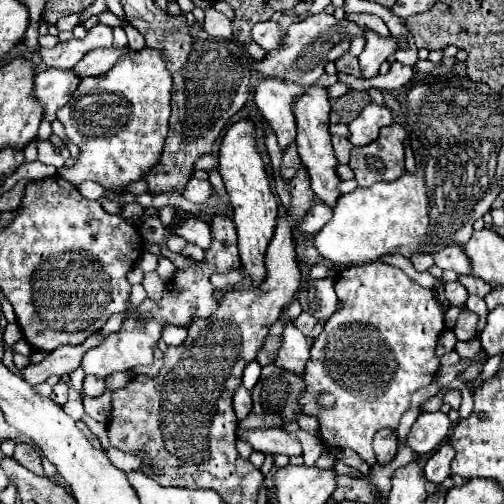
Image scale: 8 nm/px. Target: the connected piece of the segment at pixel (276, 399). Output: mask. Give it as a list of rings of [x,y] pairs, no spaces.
[[[266,365],[262,367],[262,377],[252,389],[252,401],[254,407],[246,419],[242,419],[238,425],[244,429],[262,429],[262,427],[280,427],[284,421],[294,419],[298,403],[296,399],[300,397],[300,391],[304,389],[304,381],[298,375],[288,375],[286,371],[280,371],[276,365]]]

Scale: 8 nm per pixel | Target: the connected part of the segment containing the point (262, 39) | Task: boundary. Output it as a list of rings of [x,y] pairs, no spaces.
[[[264,21],[264,23],[256,23],[256,27],[252,27],[252,39],[266,51],[272,51],[276,47],[280,47],[284,35],[280,35],[278,23],[274,21]]]

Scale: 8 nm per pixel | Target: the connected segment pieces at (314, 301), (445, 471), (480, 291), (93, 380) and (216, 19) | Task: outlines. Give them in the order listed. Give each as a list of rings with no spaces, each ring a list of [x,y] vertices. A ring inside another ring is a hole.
[[[306,279],[300,285],[298,301],[306,313],[324,323],[336,311],[338,303],[334,293],[334,279]]]
[[[444,443],[424,465],[424,475],[434,485],[440,485],[450,475],[450,463],[454,459],[454,451],[448,443]]]
[[[458,275],[458,281],[460,281],[460,283],[462,283],[470,293],[480,295],[480,297],[484,297],[484,295],[492,289],[484,279],[474,277],[474,275]]]
[[[86,375],[86,379],[84,379],[84,393],[86,393],[88,397],[98,397],[98,395],[104,393],[104,389],[106,389],[104,379],[100,379],[100,377],[92,377],[92,375]]]
[[[214,7],[206,9],[206,19],[204,19],[204,31],[212,37],[222,37],[222,39],[230,39],[234,41],[234,33],[232,33],[232,23],[230,19],[216,11]]]

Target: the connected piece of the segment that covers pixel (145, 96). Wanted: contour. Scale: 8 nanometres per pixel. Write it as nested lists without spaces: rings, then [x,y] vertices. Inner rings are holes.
[[[144,47],[142,51],[130,49],[108,73],[82,79],[70,101],[56,113],[56,119],[64,125],[66,137],[80,149],[80,157],[74,167],[60,169],[58,173],[74,185],[80,185],[82,181],[96,181],[104,189],[124,189],[128,183],[144,179],[150,167],[160,161],[160,151],[168,133],[170,95],[172,77],[168,75],[166,63],[160,59],[158,51],[152,51],[148,47]]]

